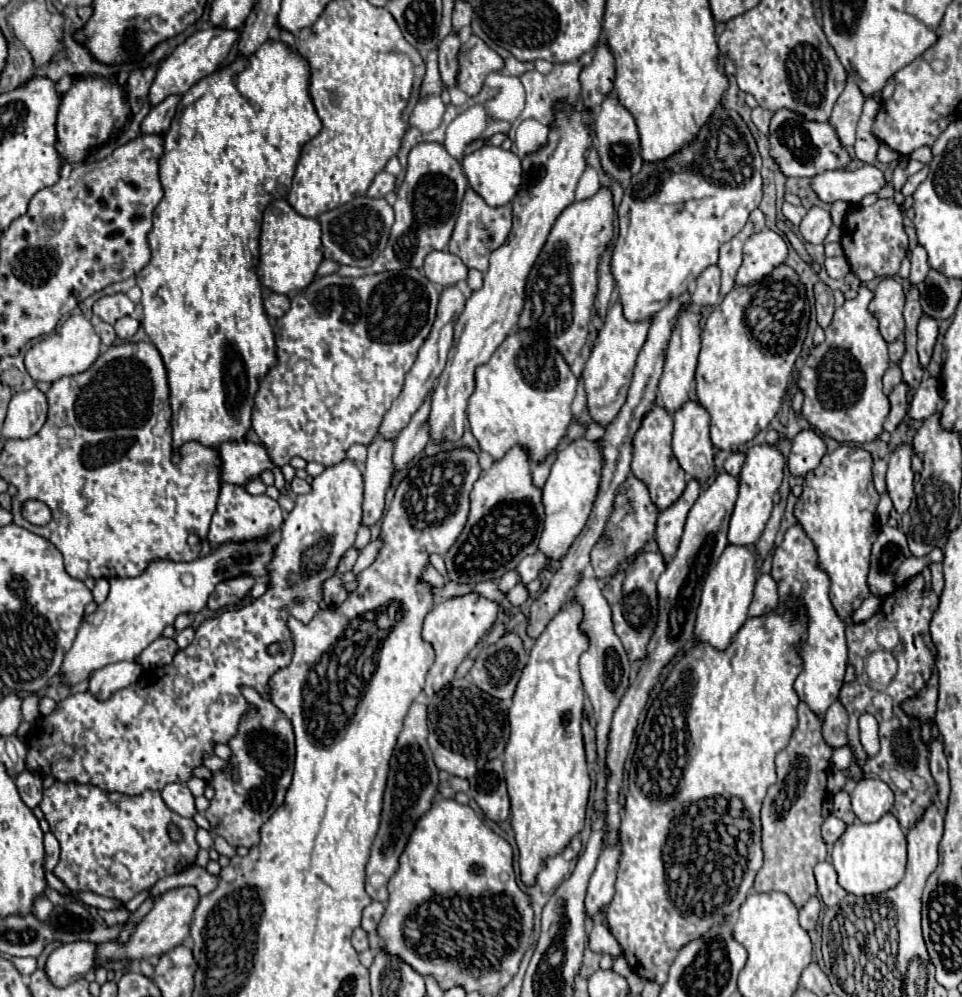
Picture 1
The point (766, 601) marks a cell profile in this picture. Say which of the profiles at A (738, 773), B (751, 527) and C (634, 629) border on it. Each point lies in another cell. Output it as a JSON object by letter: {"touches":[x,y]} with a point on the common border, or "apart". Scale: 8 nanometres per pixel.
{"A":{"touches":[764,615]},"B":"apart","C":"apart"}

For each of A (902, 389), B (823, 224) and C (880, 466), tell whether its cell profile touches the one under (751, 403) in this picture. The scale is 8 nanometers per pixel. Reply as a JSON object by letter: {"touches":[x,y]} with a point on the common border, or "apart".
{"A":"apart","B":"apart","C":"apart"}

